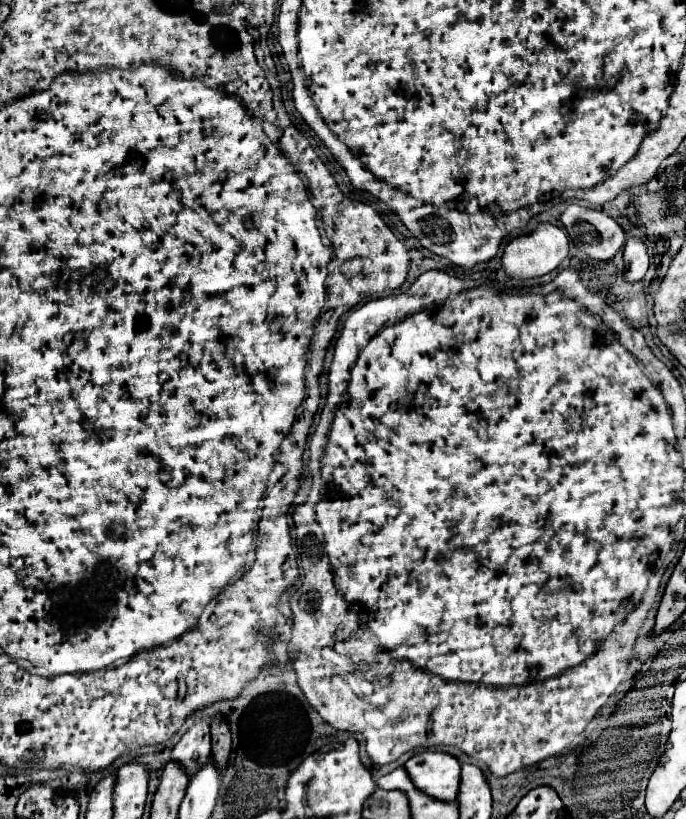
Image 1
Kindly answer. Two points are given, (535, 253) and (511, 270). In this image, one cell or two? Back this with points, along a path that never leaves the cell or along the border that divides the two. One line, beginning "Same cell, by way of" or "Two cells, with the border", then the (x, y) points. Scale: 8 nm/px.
Same cell, by way of (523, 257)

